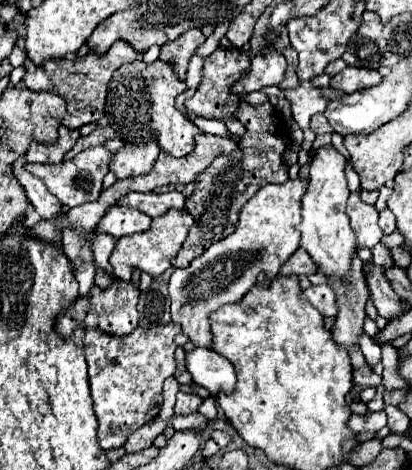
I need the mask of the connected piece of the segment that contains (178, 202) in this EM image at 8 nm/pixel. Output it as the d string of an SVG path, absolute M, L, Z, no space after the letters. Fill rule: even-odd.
M176 190L168 192L168 194L156 194L156 192L150 192L150 194L142 194L140 192L138 194L138 192L130 192L124 198L120 198L118 204L138 208L140 212L148 214L150 218L156 218L156 216L168 212L170 208L182 210L184 208L184 200L186 200L186 196L176 192Z

